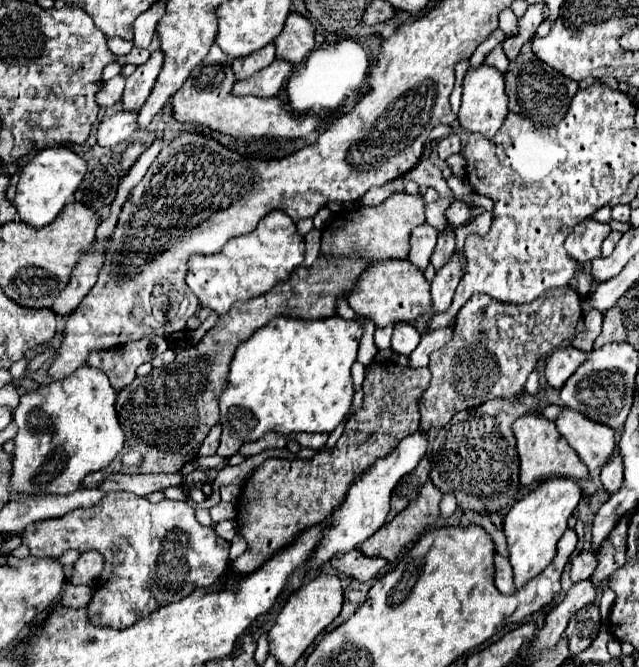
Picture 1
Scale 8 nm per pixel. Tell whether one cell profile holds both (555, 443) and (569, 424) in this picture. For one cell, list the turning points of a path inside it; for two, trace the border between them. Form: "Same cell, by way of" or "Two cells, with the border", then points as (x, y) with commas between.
Two cells, with the border (554, 422), (558, 433), (561, 433), (562, 437), (566, 439), (567, 444), (577, 453), (577, 456), (586, 465), (589, 472)

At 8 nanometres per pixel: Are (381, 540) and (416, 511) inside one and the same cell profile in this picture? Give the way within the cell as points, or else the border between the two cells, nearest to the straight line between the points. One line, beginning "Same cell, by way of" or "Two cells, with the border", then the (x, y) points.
Same cell, by way of (399, 528)

